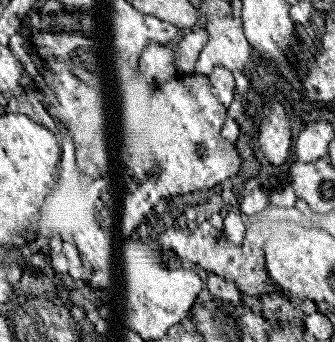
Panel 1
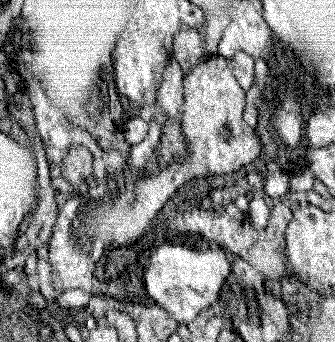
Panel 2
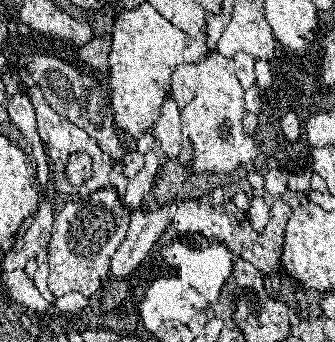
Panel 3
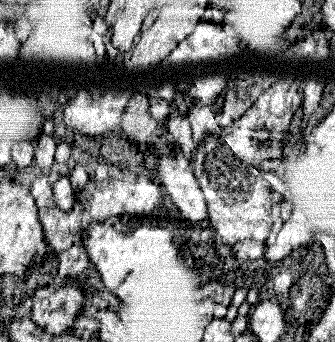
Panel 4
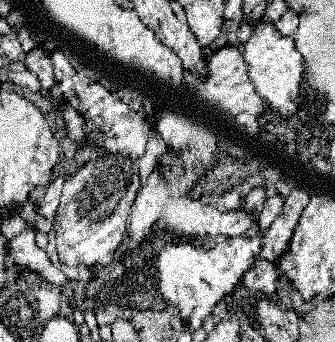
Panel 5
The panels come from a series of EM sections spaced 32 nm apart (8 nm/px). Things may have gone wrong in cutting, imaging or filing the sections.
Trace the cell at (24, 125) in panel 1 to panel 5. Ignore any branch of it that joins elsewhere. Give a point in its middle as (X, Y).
(12, 154)

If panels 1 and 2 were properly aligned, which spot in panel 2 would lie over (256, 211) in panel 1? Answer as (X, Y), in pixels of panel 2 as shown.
(279, 194)

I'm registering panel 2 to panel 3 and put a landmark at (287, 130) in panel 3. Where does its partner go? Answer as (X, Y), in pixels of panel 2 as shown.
(287, 132)

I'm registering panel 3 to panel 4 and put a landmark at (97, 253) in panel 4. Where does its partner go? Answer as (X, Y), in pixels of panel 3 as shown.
(225, 269)

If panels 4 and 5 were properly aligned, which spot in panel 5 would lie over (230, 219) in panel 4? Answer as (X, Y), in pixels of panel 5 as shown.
(101, 237)

